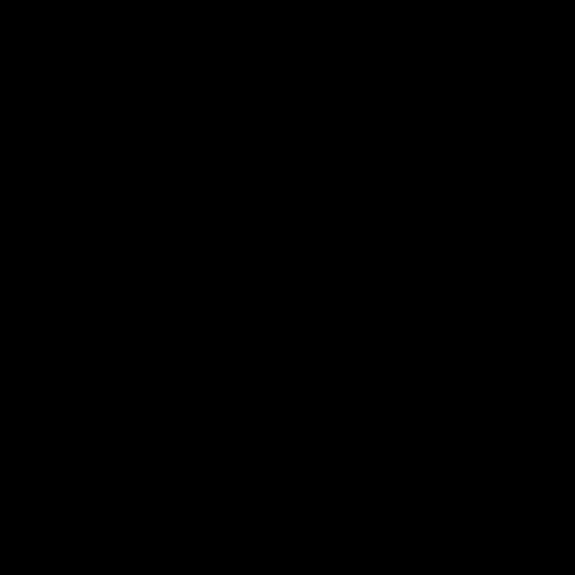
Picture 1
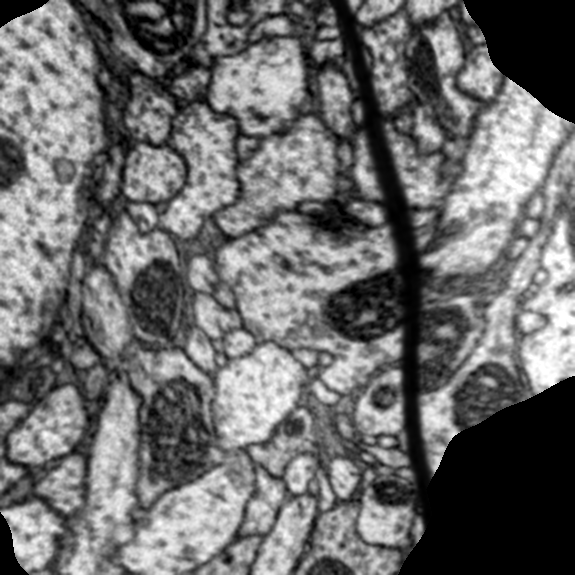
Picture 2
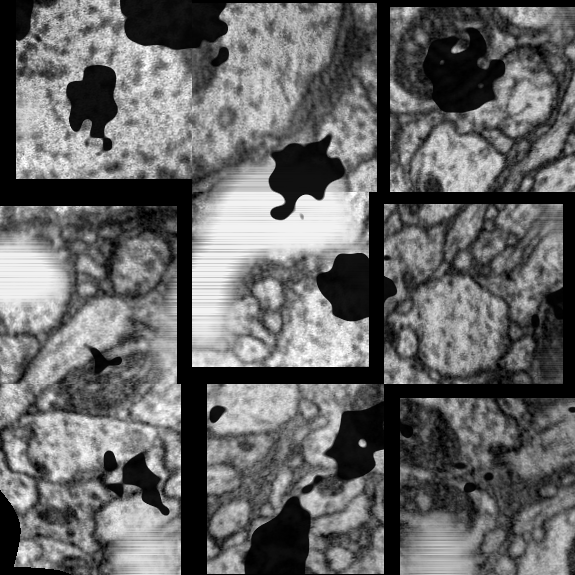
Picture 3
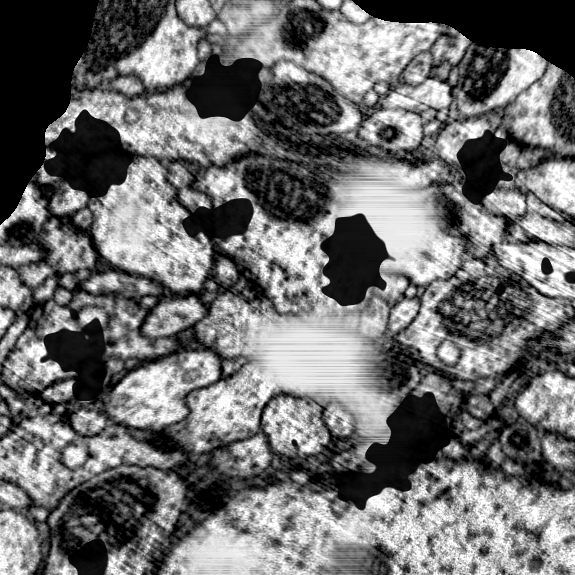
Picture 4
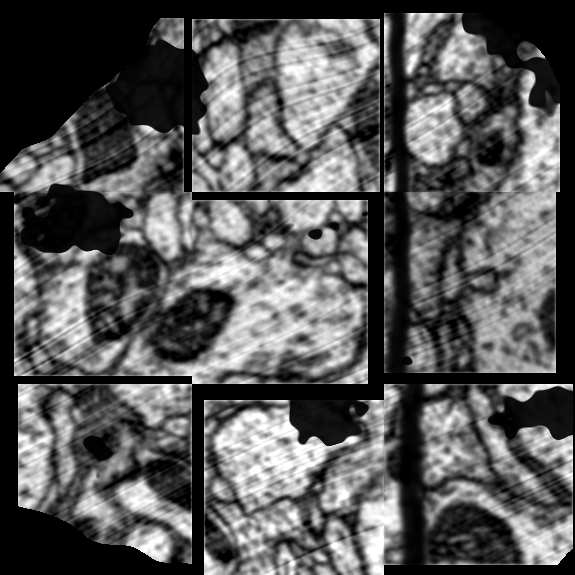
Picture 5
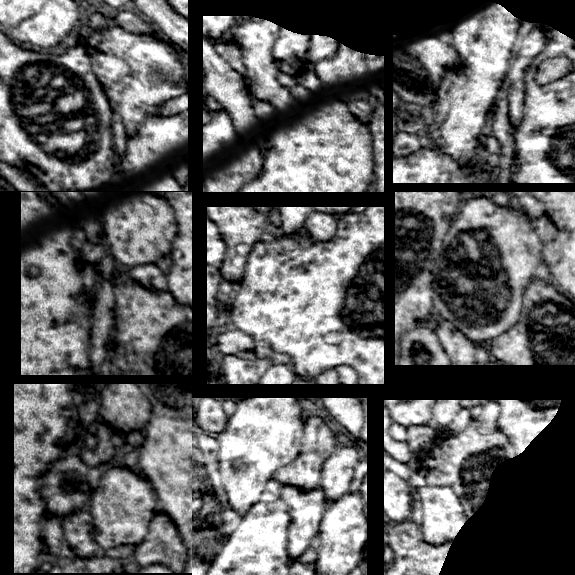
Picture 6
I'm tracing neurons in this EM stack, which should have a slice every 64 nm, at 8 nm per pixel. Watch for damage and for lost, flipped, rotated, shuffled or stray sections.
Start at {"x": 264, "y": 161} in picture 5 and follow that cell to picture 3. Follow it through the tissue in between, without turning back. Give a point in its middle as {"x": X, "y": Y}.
{"x": 245, "y": 452}

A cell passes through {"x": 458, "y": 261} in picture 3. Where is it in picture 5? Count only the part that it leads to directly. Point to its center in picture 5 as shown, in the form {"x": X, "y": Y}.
{"x": 315, "y": 520}

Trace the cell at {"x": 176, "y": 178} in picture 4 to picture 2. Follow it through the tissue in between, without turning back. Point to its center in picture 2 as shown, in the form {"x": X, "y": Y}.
{"x": 421, "y": 217}

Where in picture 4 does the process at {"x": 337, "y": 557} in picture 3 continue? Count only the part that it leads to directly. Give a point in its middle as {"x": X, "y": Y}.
{"x": 415, "y": 72}

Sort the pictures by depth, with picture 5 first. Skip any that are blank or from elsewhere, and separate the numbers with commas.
5, 6, 3, 2, 4

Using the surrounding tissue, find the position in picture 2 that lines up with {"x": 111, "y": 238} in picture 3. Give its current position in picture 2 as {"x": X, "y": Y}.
{"x": 73, "y": 322}

